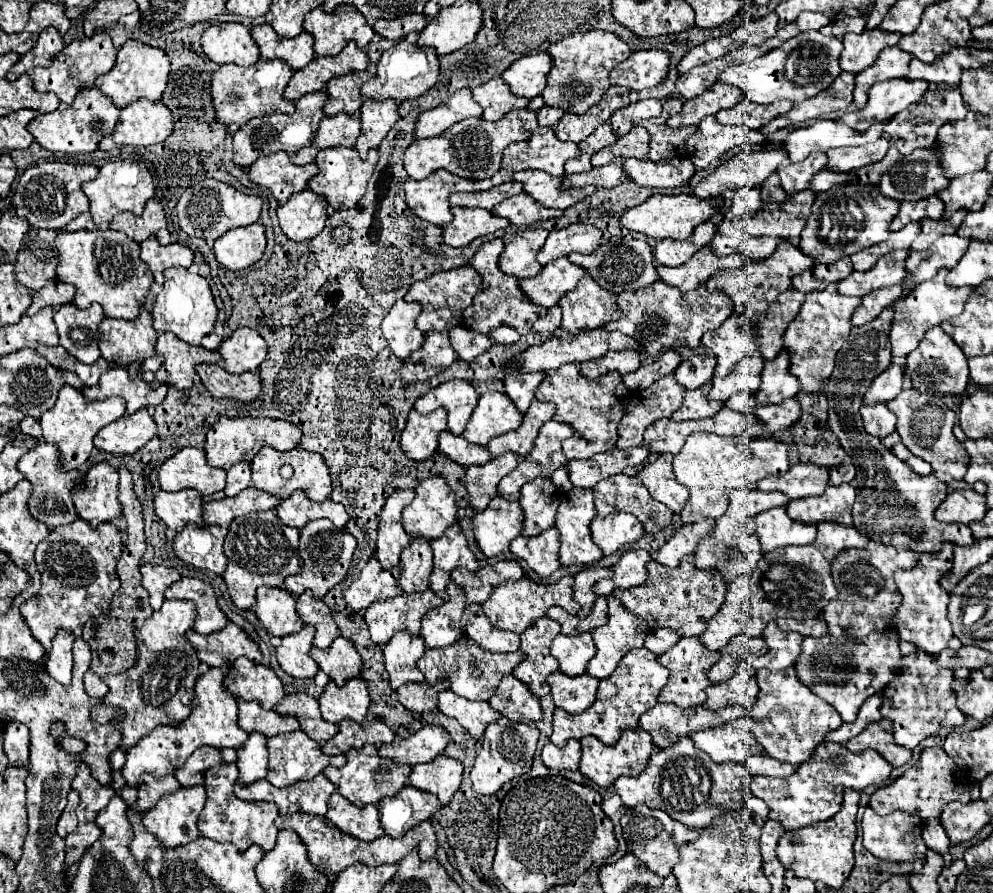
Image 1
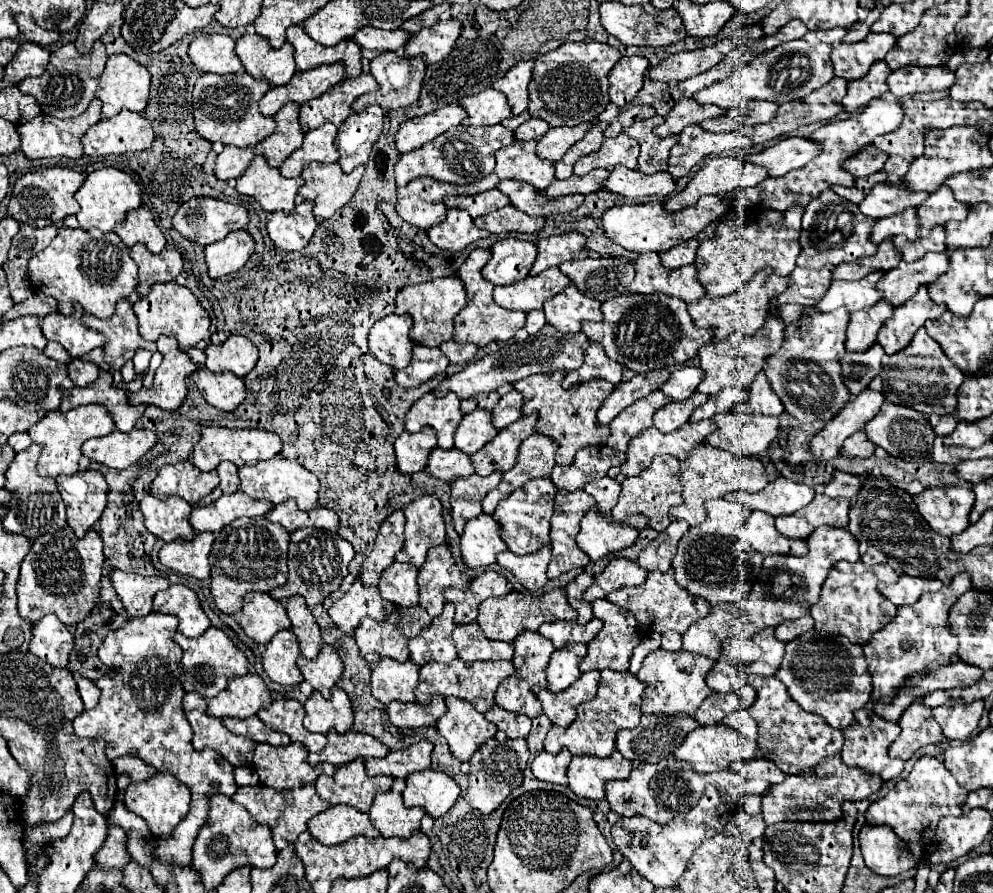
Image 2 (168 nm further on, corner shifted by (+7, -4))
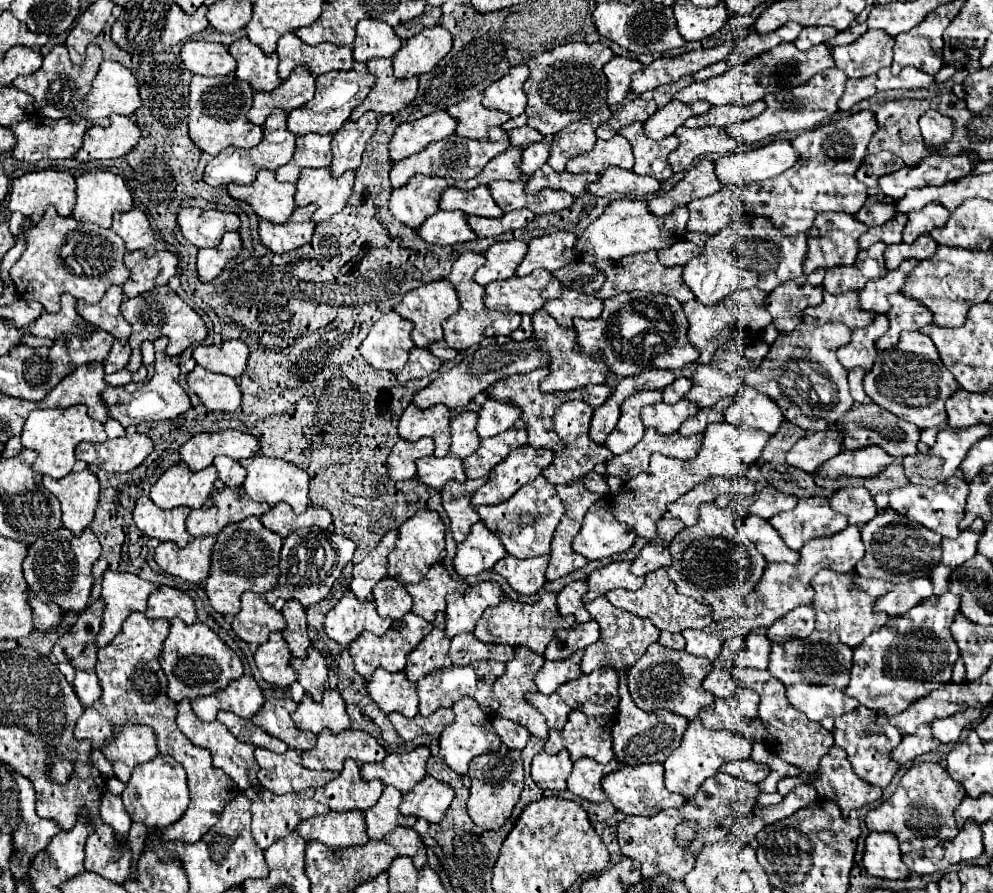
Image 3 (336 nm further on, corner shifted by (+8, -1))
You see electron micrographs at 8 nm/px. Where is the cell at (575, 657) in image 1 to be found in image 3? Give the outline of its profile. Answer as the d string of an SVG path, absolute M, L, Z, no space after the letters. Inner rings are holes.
M582 650L580 652L574 652L568 660L558 660L558 662L546 662L534 682L538 686L538 692L544 692L544 694L552 694L556 692L556 688L564 682L570 682L570 680L576 680L582 676L580 672L580 660L582 660Z

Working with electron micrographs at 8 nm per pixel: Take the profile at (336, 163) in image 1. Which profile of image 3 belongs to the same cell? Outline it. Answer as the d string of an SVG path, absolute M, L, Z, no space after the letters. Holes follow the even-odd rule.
M304 168L296 184L298 192L294 200L298 206L314 202L318 210L314 212L312 220L314 222L326 220L346 206L354 186L354 176L356 176L354 170L348 170L340 178L334 178L330 174L330 168Z

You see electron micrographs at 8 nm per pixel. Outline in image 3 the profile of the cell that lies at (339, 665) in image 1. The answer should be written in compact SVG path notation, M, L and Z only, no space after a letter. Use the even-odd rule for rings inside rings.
M314 646L308 648L308 658L306 660L292 660L292 668L298 674L298 682L304 686L304 690L314 698L320 700L324 694L324 682L328 680L328 666L320 650Z

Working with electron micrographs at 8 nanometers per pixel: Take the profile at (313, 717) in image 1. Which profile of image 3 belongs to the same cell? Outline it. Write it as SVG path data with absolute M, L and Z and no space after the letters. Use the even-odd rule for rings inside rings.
M276 698L276 700L266 700L264 706L254 714L252 722L266 730L270 736L276 736L284 740L290 748L296 750L312 750L316 744L316 734L304 732L296 728L292 722L290 714L296 710L296 702L292 698Z

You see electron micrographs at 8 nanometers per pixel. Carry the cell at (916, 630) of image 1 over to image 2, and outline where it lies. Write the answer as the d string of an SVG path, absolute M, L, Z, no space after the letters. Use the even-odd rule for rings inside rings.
M901 575L897 583L893 585L885 585L879 583L879 591L883 597L887 597L891 603L895 603L897 607L901 605L911 605L915 603L923 593L935 593L943 587L943 583L939 579L913 579L909 575Z

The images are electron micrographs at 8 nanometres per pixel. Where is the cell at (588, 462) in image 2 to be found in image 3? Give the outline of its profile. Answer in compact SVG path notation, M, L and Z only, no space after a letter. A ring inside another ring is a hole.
M582 400L566 402L554 414L556 434L566 444L566 450L556 452L554 454L554 462L542 472L552 484L568 484L572 480L580 480L586 472L594 470L596 464L606 464L606 462L610 462L614 458L614 454L608 452L606 446L600 446L594 440L590 440L590 436L588 436L588 432L590 432L590 418L592 418L592 408L588 404L584 404Z

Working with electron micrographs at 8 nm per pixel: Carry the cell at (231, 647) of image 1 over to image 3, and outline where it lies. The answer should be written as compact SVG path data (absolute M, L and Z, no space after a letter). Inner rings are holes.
M172 620L170 634L164 642L164 650L160 656L160 664L168 676L168 696L172 696L174 702L180 702L182 698L194 700L198 696L208 696L228 686L230 680L240 678L244 672L238 654L224 640L220 640L214 630L210 630L202 622L188 626L182 620Z

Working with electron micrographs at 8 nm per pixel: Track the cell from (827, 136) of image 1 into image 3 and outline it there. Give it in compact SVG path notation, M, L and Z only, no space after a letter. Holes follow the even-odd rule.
M776 140L758 150L728 154L716 160L716 174L724 184L748 184L774 178L798 160L798 152L788 140Z

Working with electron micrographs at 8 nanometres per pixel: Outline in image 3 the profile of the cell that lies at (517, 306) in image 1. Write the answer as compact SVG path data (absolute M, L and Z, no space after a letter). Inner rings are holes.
M464 252L452 266L452 272L448 276L448 280L454 284L458 296L460 296L460 310L450 316L442 328L444 328L444 340L448 342L448 346L456 348L456 350L466 350L470 346L480 344L486 334L494 334L494 336L510 336L518 326L520 326L520 318L516 314L502 314L502 312L492 312L486 308L484 304L484 286L474 282L474 272L484 266L484 256L476 254L476 252Z

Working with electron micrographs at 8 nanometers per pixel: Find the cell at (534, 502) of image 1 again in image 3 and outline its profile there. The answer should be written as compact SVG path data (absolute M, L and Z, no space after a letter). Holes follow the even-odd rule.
M540 474L536 480L524 484L506 502L496 506L480 506L476 508L476 512L480 514L486 528L502 540L508 554L512 554L514 558L532 558L532 556L550 554L552 534L564 514L564 504L556 494L556 486L544 480L544 476Z

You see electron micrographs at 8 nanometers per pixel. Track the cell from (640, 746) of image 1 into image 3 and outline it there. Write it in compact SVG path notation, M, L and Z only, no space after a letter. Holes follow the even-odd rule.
M580 758L574 762L574 770L568 778L568 790L584 800L590 800L590 802L596 802L596 804L602 804L606 800L606 794L600 786L600 780L610 774L610 772L616 772L620 766L618 766L618 760L610 760L608 764L598 764L590 758Z

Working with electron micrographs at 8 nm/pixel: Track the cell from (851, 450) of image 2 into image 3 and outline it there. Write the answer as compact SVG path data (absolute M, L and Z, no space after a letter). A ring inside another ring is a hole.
M864 446L860 450L842 450L838 456L828 460L822 468L818 468L818 474L824 478L836 478L836 476L876 476L880 474L894 458L888 456L878 446Z

